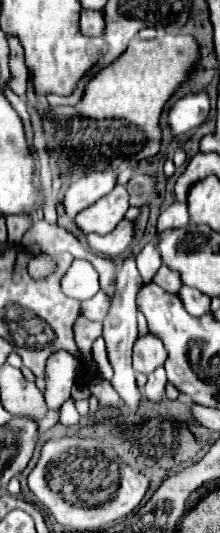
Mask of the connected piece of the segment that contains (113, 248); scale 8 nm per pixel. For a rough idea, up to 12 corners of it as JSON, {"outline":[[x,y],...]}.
{"outline":[[122,220],[110,234],[88,234],[90,250],[110,258],[134,238],[134,226]]}

